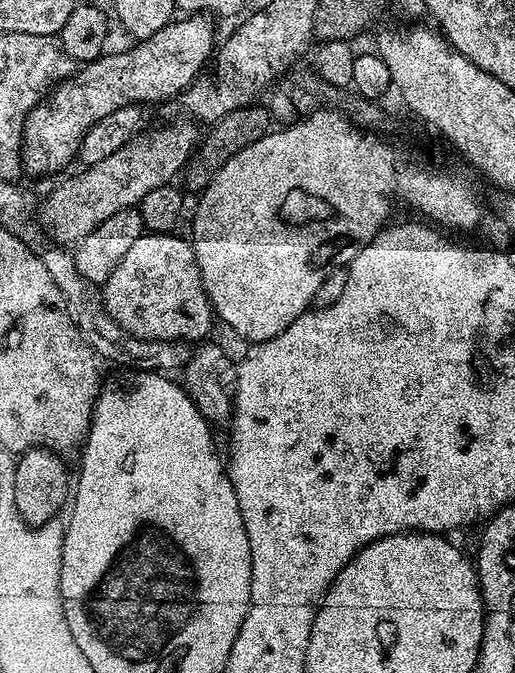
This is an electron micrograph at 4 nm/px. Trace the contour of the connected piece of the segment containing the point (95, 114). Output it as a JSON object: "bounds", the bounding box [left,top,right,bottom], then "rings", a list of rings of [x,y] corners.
{"bounds":[20,14,218,176],"rings":[[[188,14],[183,18],[173,19],[171,24],[158,30],[158,34],[133,43],[133,48],[128,48],[125,52],[109,51],[99,56],[91,64],[83,65],[67,82],[49,91],[24,123],[24,144],[20,147],[20,155],[27,175],[29,172],[32,176],[48,176],[51,172],[62,171],[71,160],[75,161],[80,155],[80,143],[86,130],[90,130],[94,122],[102,122],[106,114],[114,114],[114,110],[122,110],[122,106],[131,104],[145,106],[144,104],[160,104],[163,100],[175,101],[203,73],[200,71],[203,70],[204,63],[213,59],[218,39],[216,40],[216,32],[208,20],[211,19],[204,14]]]}

